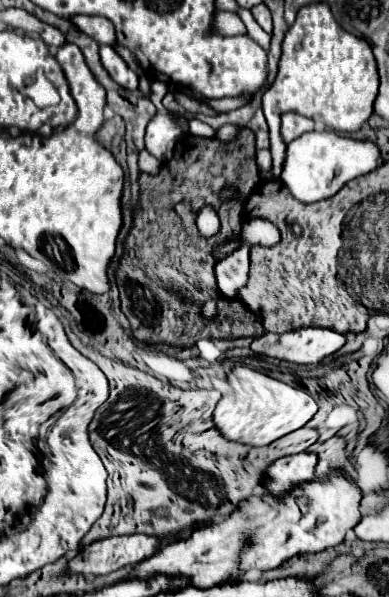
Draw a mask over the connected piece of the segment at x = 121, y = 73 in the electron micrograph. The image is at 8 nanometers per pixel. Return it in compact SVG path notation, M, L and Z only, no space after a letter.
M100 47L100 59L110 73L110 77L122 85L124 89L138 89L138 75L120 59L120 55L114 51L114 47Z

